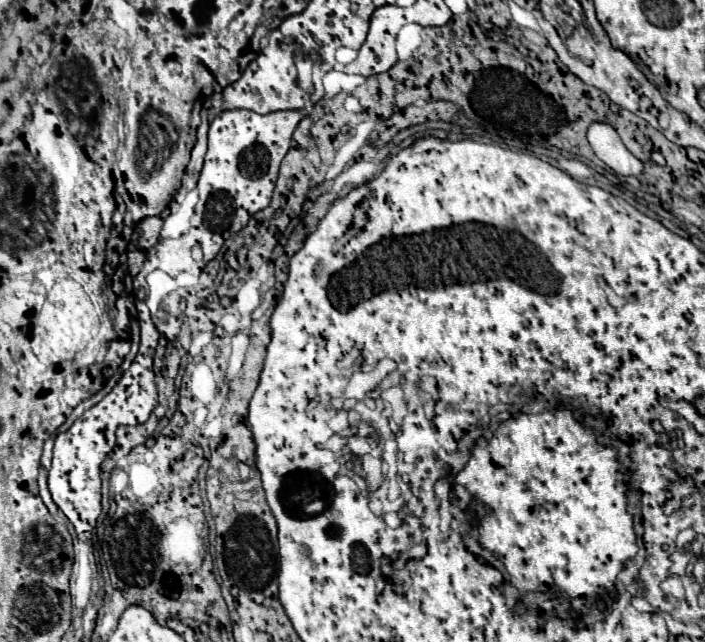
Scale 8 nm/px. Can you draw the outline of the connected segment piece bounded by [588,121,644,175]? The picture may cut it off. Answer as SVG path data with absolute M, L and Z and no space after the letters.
M596 121L588 127L588 141L600 161L604 161L616 175L640 175L644 165L620 141L616 129L608 123Z

